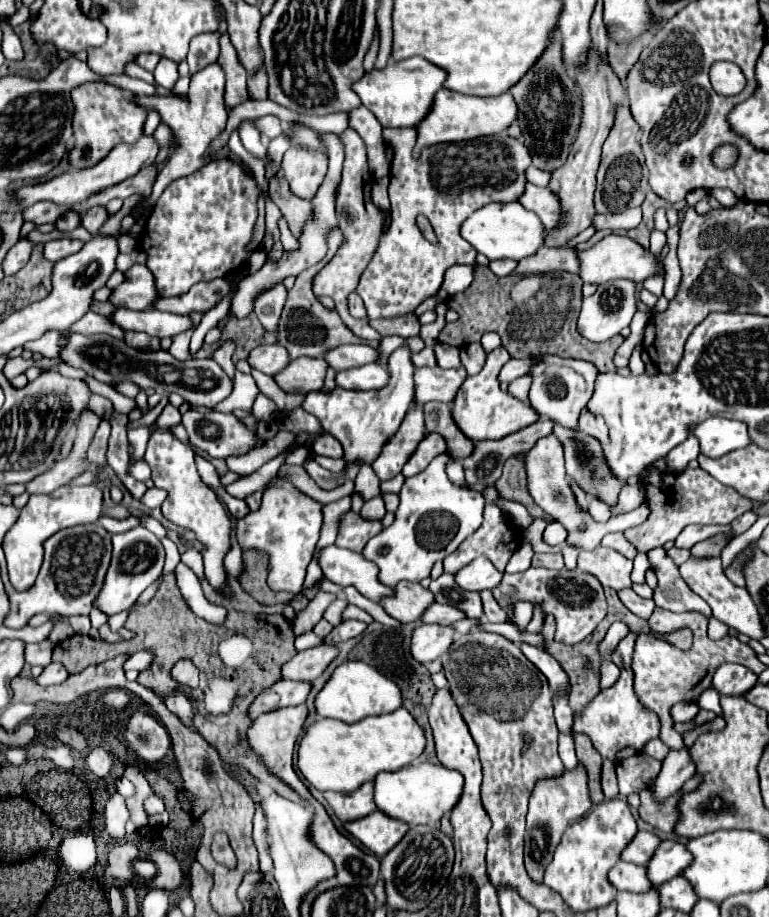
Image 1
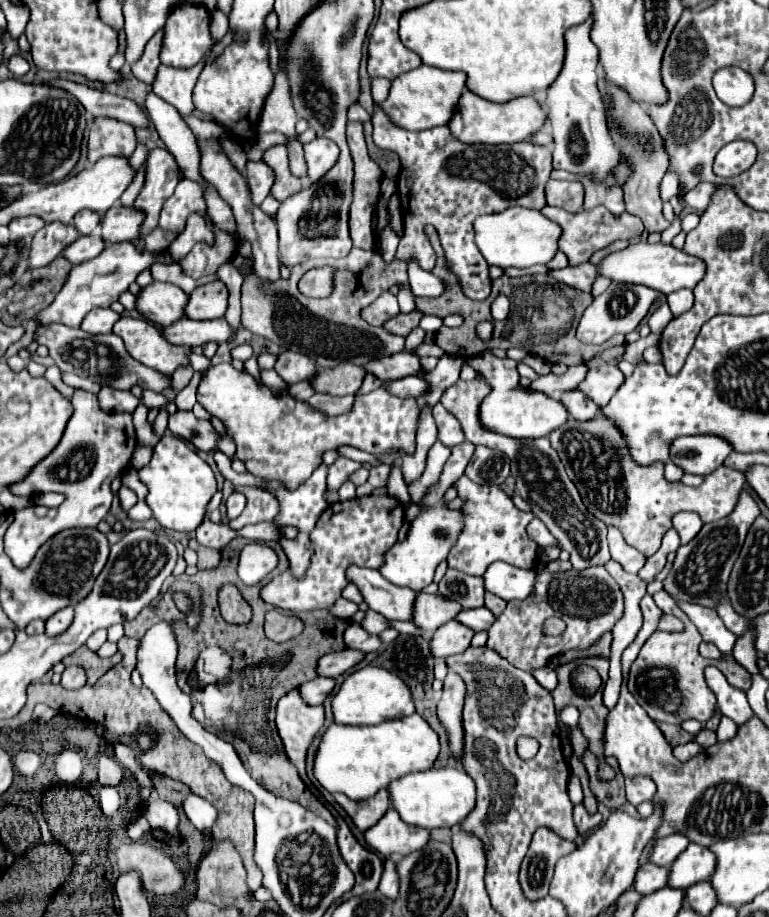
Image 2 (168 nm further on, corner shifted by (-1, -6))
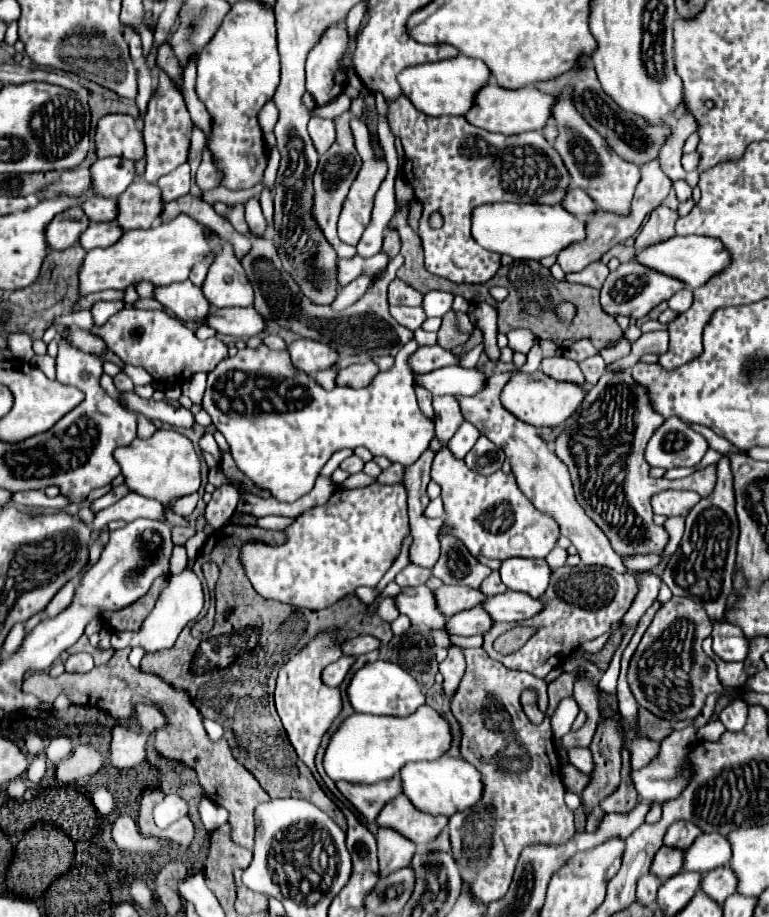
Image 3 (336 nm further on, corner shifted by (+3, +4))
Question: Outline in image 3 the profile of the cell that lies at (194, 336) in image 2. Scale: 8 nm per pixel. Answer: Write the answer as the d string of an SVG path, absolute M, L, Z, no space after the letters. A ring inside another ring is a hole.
M214 308L204 318L206 326L214 328L218 334L228 334L234 338L250 338L264 330L262 316L252 308Z

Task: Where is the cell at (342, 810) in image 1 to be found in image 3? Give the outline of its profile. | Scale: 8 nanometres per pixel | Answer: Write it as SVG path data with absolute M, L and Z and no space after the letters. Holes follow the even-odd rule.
M392 776L388 780L376 784L350 784L350 782L336 782L342 796L352 802L352 806L372 824L386 802L402 792L400 776Z

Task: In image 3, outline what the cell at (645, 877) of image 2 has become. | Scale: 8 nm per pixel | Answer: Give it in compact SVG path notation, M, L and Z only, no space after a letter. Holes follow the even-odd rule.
M662 846L650 866L650 874L658 876L660 880L666 880L668 876L674 876L676 872L682 870L682 852L678 848L668 848Z

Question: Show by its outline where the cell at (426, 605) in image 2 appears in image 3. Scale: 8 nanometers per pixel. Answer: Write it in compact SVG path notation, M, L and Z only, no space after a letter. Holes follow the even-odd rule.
M440 586L434 590L436 606L444 616L452 616L456 612L474 608L484 600L486 596L480 590L468 588L468 586Z

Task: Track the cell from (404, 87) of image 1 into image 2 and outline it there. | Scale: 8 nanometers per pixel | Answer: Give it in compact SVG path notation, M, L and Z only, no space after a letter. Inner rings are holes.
M422 64L416 70L400 74L392 82L390 96L386 98L386 102L380 104L380 108L392 118L392 122L406 130L428 130L436 126L446 126L450 122L464 90L466 90L464 72L448 72Z

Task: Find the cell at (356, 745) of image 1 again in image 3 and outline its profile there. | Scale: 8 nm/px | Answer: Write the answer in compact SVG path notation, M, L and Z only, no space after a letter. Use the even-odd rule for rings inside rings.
M420 706L406 718L352 714L332 734L322 764L334 782L348 780L352 784L374 784L376 780L388 780L388 776L398 774L406 762L436 760L444 756L450 748L450 740L448 722L430 706Z

